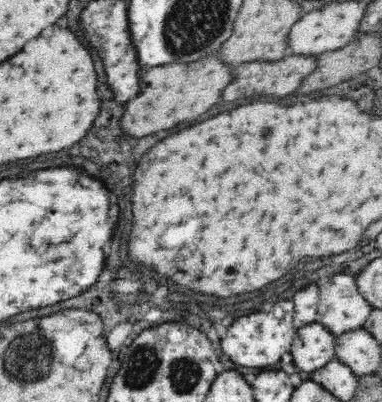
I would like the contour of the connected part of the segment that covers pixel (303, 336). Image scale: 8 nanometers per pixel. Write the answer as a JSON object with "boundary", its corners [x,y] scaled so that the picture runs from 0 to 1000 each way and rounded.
{"boundary":[[[835,799],[777,816],[772,838],[759,876],[770,903],[793,925],[843,918],[877,888],[882,841]]]}

